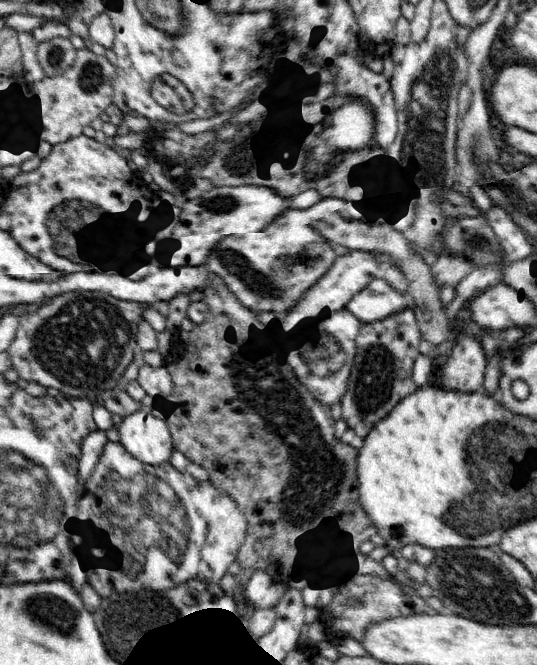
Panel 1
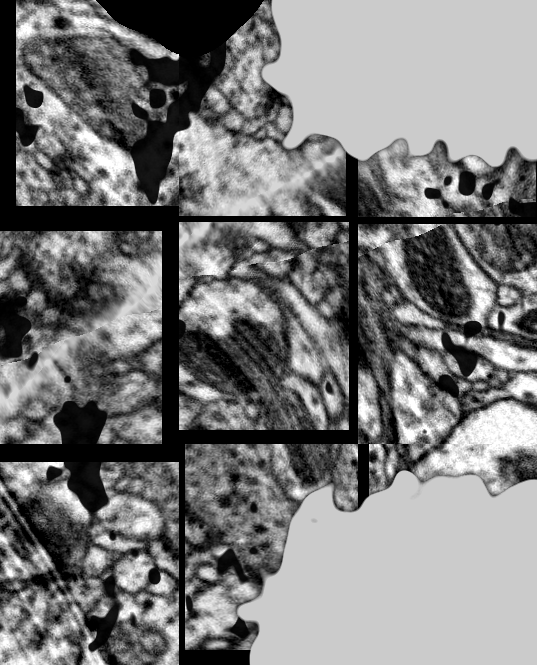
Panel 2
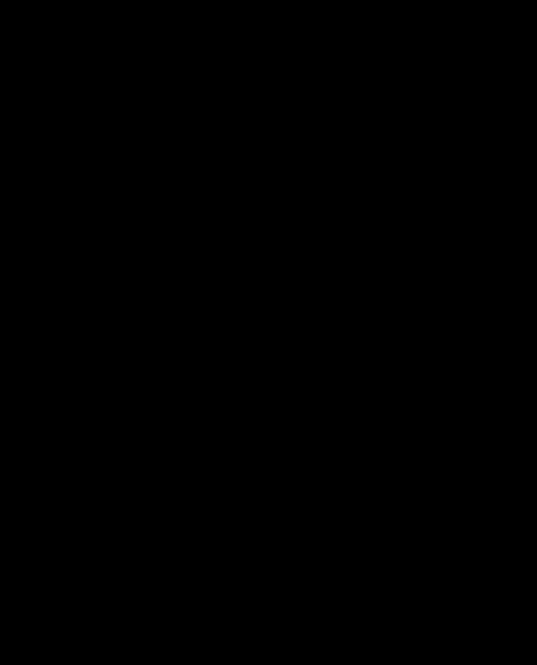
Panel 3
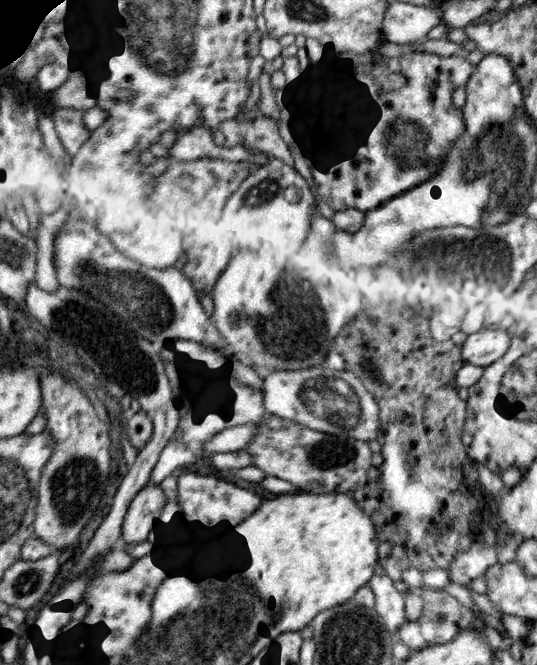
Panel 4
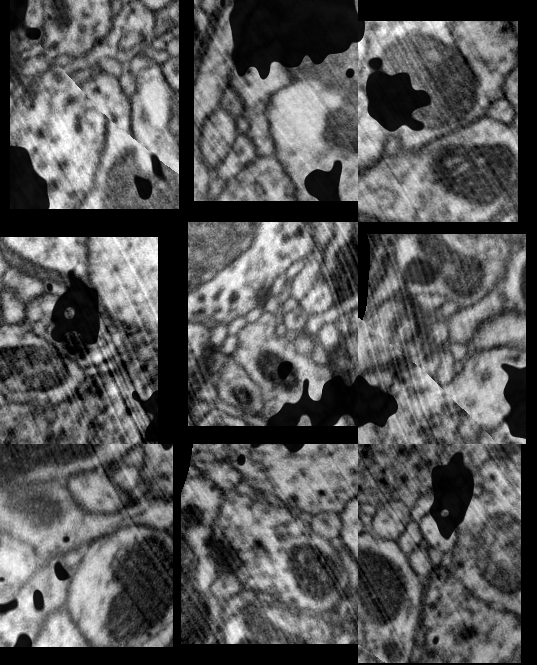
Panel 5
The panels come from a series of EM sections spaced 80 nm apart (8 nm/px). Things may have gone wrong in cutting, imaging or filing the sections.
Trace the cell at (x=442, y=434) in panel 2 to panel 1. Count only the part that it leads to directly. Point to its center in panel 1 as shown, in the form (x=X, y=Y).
(x=463, y=366)

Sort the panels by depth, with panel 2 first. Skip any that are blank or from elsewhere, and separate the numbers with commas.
2, 5, 4, 1

